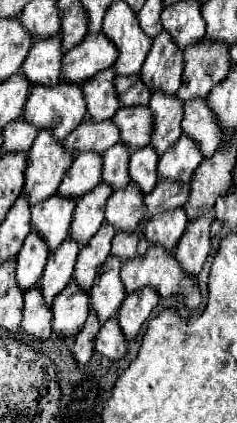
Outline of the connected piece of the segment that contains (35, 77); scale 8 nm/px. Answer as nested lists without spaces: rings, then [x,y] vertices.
[[[62,34],[44,36],[36,40],[24,60],[22,74],[36,86],[56,86],[60,82],[60,66],[62,66]]]

